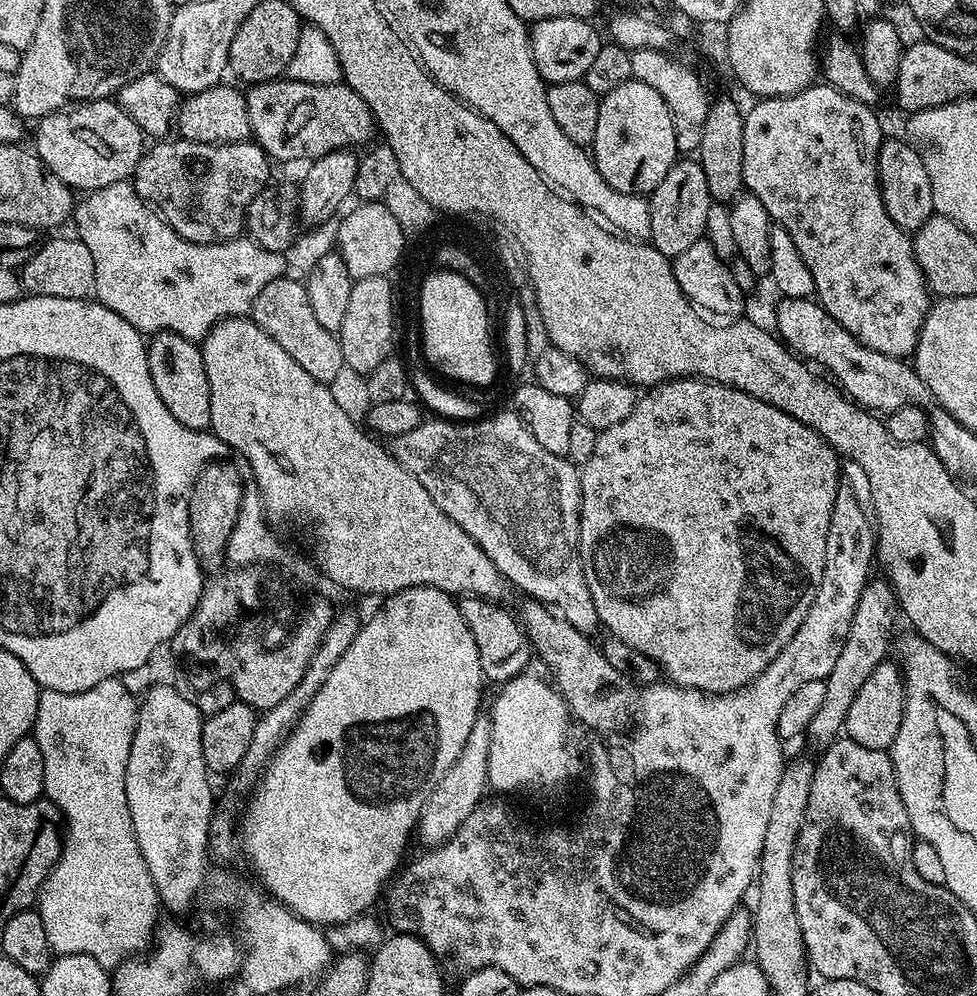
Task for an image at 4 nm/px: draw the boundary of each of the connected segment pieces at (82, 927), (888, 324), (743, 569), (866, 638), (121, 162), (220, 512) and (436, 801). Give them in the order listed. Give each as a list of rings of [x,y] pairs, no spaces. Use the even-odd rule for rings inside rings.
[[[119,677],[104,679],[98,686],[88,691],[64,692],[41,689],[38,698],[38,714],[36,723],[32,725],[31,735],[38,742],[38,750],[42,750],[42,766],[44,767],[44,796],[51,800],[60,810],[63,823],[66,825],[66,835],[62,840],[60,859],[56,861],[52,871],[44,879],[44,886],[38,897],[38,911],[42,918],[42,926],[46,926],[46,938],[50,942],[56,956],[66,954],[86,954],[94,958],[103,968],[115,970],[125,960],[143,953],[153,943],[158,932],[156,919],[162,913],[160,895],[156,893],[154,882],[150,878],[150,870],[146,870],[146,862],[142,858],[142,850],[138,850],[138,838],[134,838],[134,826],[130,822],[130,806],[126,802],[126,762],[130,758],[130,746],[134,742],[136,729],[136,713],[138,700],[128,690]]]
[[[816,82],[804,89],[795,92],[792,96],[773,96],[760,98],[755,101],[752,109],[747,109],[744,118],[744,133],[742,134],[742,174],[744,175],[744,188],[751,195],[758,198],[766,210],[769,221],[775,222],[779,227],[787,230],[790,238],[806,270],[812,275],[816,287],[814,296],[821,306],[837,320],[844,329],[855,338],[859,344],[872,352],[880,352],[889,358],[895,356],[911,357],[916,350],[916,343],[920,337],[920,327],[930,307],[930,293],[920,273],[916,262],[916,255],[912,252],[912,240],[893,224],[884,208],[884,199],[880,193],[880,181],[876,175],[876,159],[880,157],[880,120],[867,107],[863,100],[854,100],[837,91],[827,82]]]
[[[685,378],[669,380],[667,384],[657,384],[649,387],[645,392],[648,393],[645,396],[643,393],[637,399],[634,410],[630,410],[630,414],[626,414],[626,418],[622,418],[622,422],[618,422],[618,426],[605,428],[597,435],[594,442],[594,454],[590,454],[590,462],[586,462],[579,469],[580,544],[578,540],[578,563],[583,571],[586,586],[590,590],[590,598],[596,607],[596,619],[610,635],[617,636],[626,647],[632,648],[633,653],[640,653],[652,660],[658,666],[659,671],[661,673],[664,671],[668,675],[665,677],[677,688],[692,688],[695,692],[705,694],[738,692],[741,688],[746,687],[751,680],[758,678],[762,674],[762,670],[766,670],[766,666],[770,666],[770,662],[774,662],[774,658],[778,658],[782,646],[786,646],[786,642],[790,642],[790,638],[794,638],[794,630],[798,630],[798,626],[802,626],[802,618],[806,618],[806,614],[814,602],[814,594],[822,582],[826,534],[830,530],[830,514],[834,510],[836,490],[842,484],[839,464],[841,461],[838,459],[836,449],[827,440],[822,439],[813,428],[807,428],[802,421],[794,419],[789,412],[783,412],[782,409],[775,408],[772,404],[767,404],[764,400],[759,400],[748,392],[740,392],[737,388],[730,388],[706,380]]]
[[[869,579],[858,598],[858,606],[854,610],[854,618],[850,622],[850,630],[844,639],[842,654],[838,654],[838,662],[834,662],[834,670],[830,670],[826,686],[826,698],[822,698],[822,706],[818,706],[818,714],[810,718],[806,733],[806,741],[812,748],[823,750],[833,742],[841,739],[844,732],[846,714],[850,714],[850,706],[858,690],[862,690],[862,682],[874,674],[878,665],[885,663],[888,652],[888,630],[892,624],[892,608],[897,607],[896,593],[887,579]]]
[[[112,98],[80,102],[67,110],[42,116],[35,128],[34,151],[40,161],[69,188],[81,188],[84,194],[128,180],[146,151],[146,137],[138,122]]]
[[[222,461],[203,465],[188,494],[188,533],[195,556],[206,572],[216,569],[221,560],[223,562],[241,506],[244,478],[234,465]]]
[[[488,714],[477,716],[474,730],[470,730],[465,744],[462,745],[462,754],[458,754],[454,766],[450,766],[450,770],[446,770],[446,774],[442,774],[438,786],[434,786],[430,798],[426,798],[426,802],[422,806],[422,814],[417,823],[415,835],[418,840],[420,836],[424,846],[436,848],[448,841],[456,833],[458,826],[462,822],[466,822],[466,818],[470,818],[472,811],[485,799],[484,791],[488,792],[490,788],[487,774],[490,736],[490,716]]]

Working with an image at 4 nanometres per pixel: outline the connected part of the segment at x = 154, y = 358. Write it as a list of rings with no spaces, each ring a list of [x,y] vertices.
[[[166,331],[155,333],[146,347],[150,378],[166,410],[170,410],[184,428],[207,429],[210,425],[210,382],[206,378],[203,351],[193,341]]]

